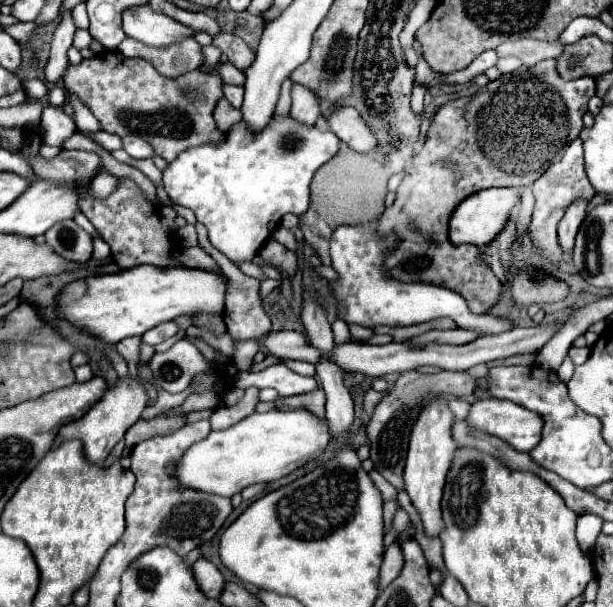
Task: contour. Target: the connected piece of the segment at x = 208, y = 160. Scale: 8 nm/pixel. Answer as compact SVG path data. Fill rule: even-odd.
M272 116L260 134L248 130L246 122L242 120L224 134L224 140L220 144L204 144L180 152L176 160L164 168L162 182L170 200L178 206L190 208L196 214L198 222L208 228L208 238L214 248L226 254L232 262L244 262L252 260L262 250L284 214L304 214L308 210L310 180L322 164L338 154L338 150L340 138L334 132L300 124L290 116Z

